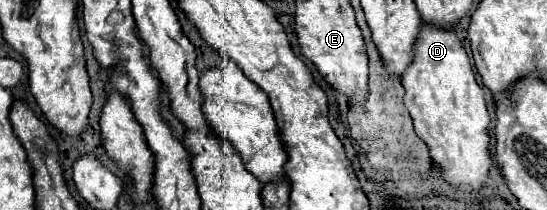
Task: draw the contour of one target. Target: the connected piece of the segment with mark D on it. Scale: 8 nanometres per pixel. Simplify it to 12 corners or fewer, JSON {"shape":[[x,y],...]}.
{"shape":[[424,27],[404,105],[448,183],[486,183],[490,117],[454,31]]}

